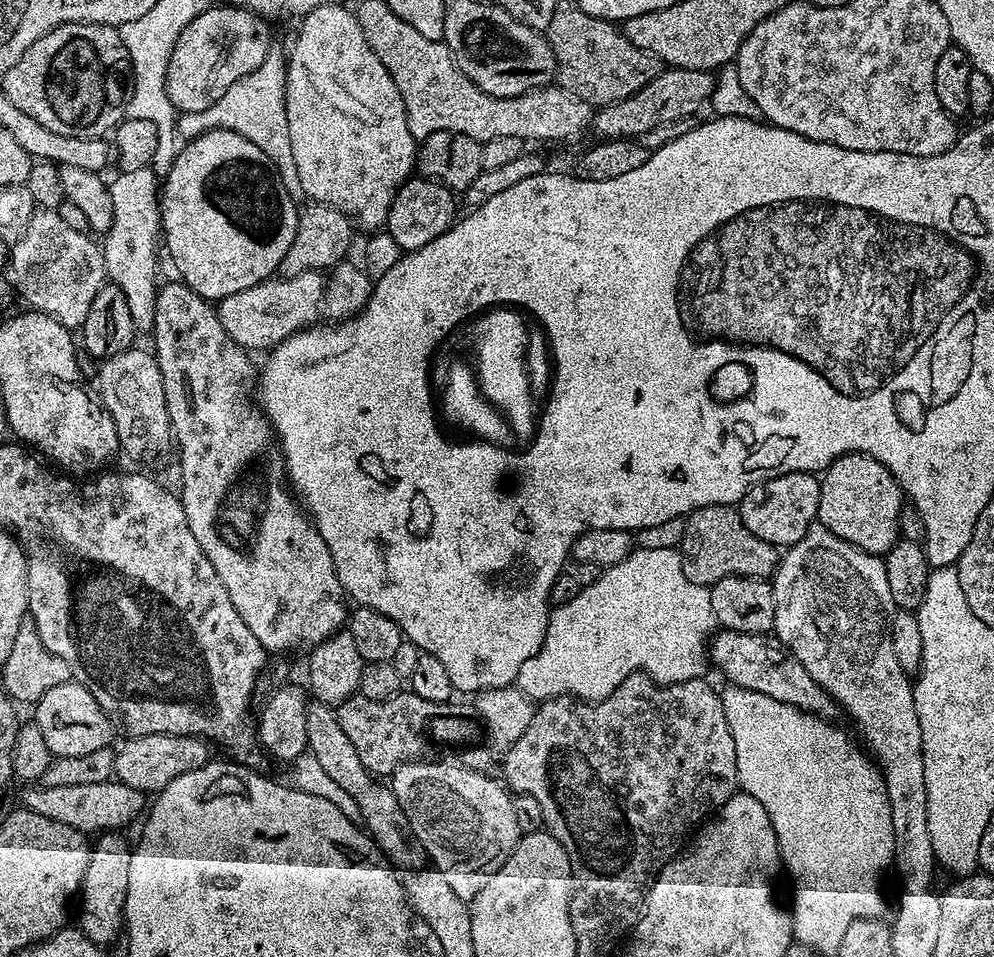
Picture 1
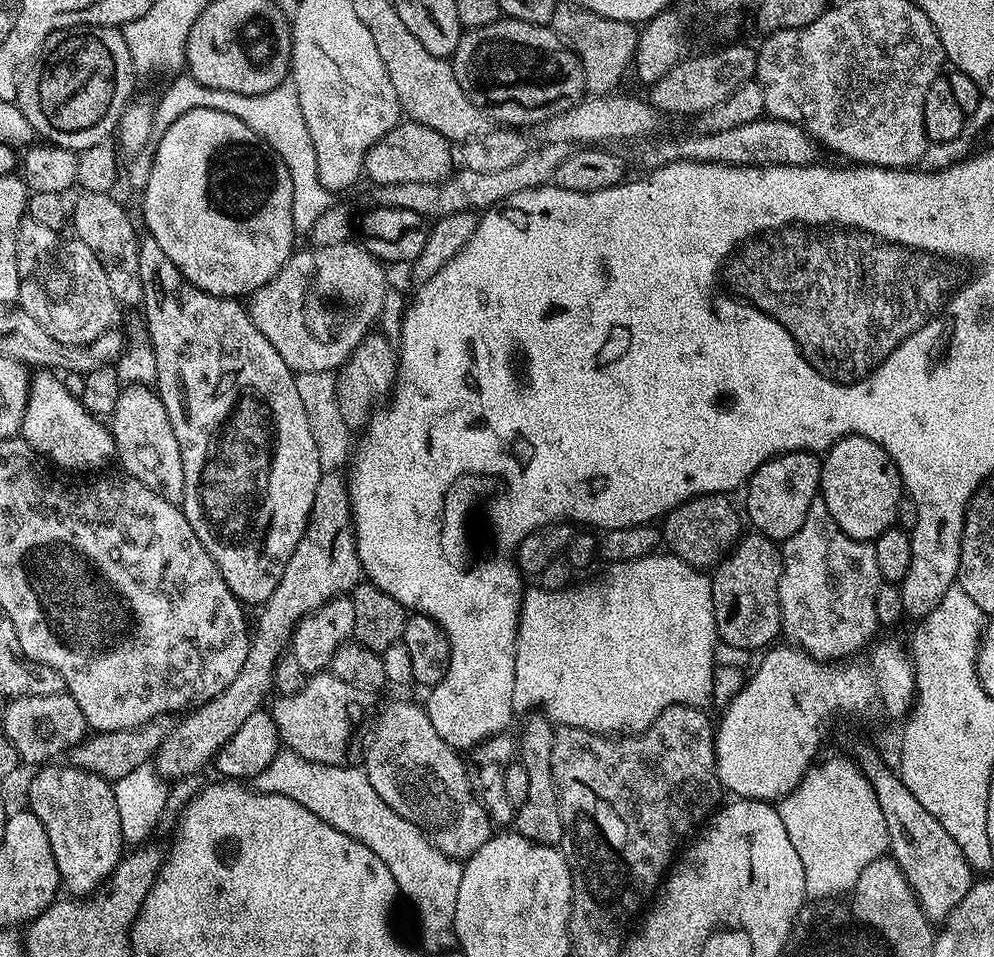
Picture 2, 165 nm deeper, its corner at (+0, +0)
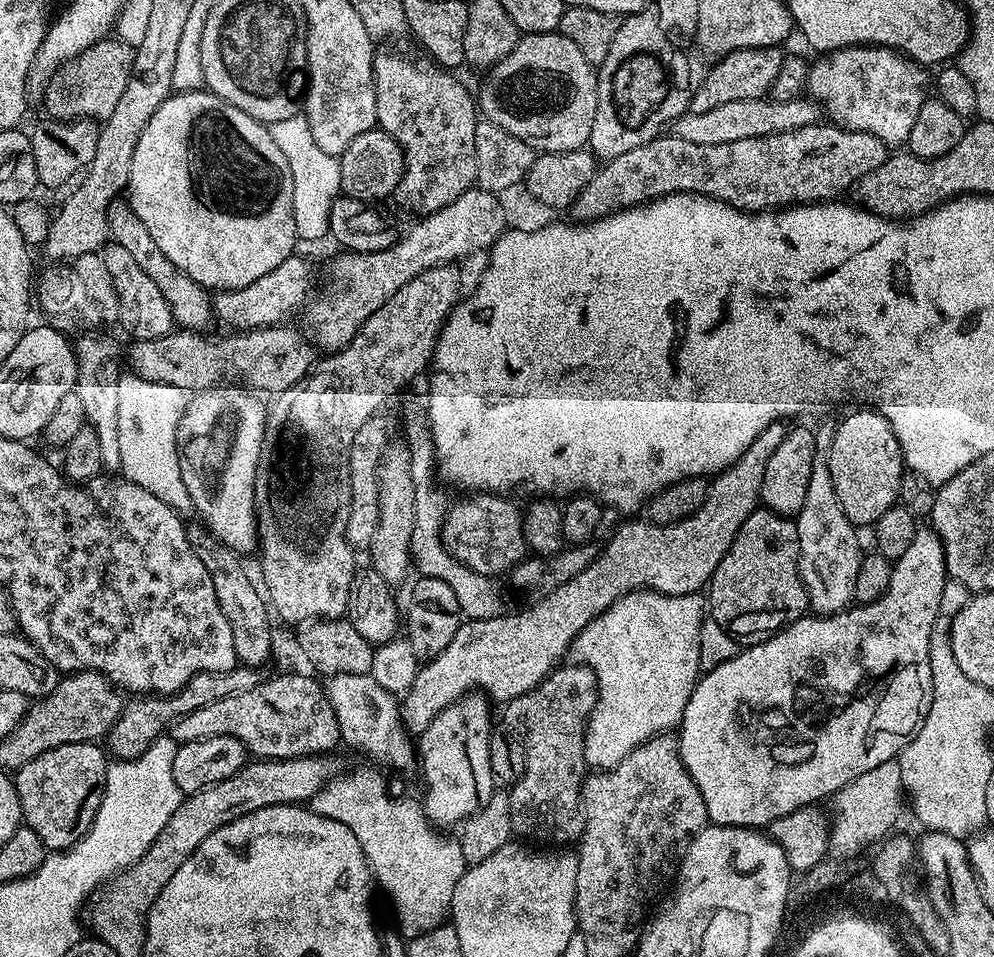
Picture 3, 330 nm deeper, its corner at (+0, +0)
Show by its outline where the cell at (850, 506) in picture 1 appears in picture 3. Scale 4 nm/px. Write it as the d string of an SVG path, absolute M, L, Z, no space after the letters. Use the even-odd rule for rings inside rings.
M875 410L860 411L864 412L852 412L841 424L835 425L828 465L846 518L857 526L872 526L886 514L886 510L898 503L900 479L904 477L906 465L898 438L894 438L894 430L890 430L887 418Z

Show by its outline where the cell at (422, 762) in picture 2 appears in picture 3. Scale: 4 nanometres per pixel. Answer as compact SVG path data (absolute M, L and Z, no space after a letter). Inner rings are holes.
M371 674L333 676L327 681L326 691L338 718L340 739L345 745L348 743L350 747L365 752L370 759L377 760L372 761L377 765L385 764L386 767L397 768L400 772L417 767L418 752L414 747L413 737L404 727L401 705L393 693L382 690L382 686L374 682Z

